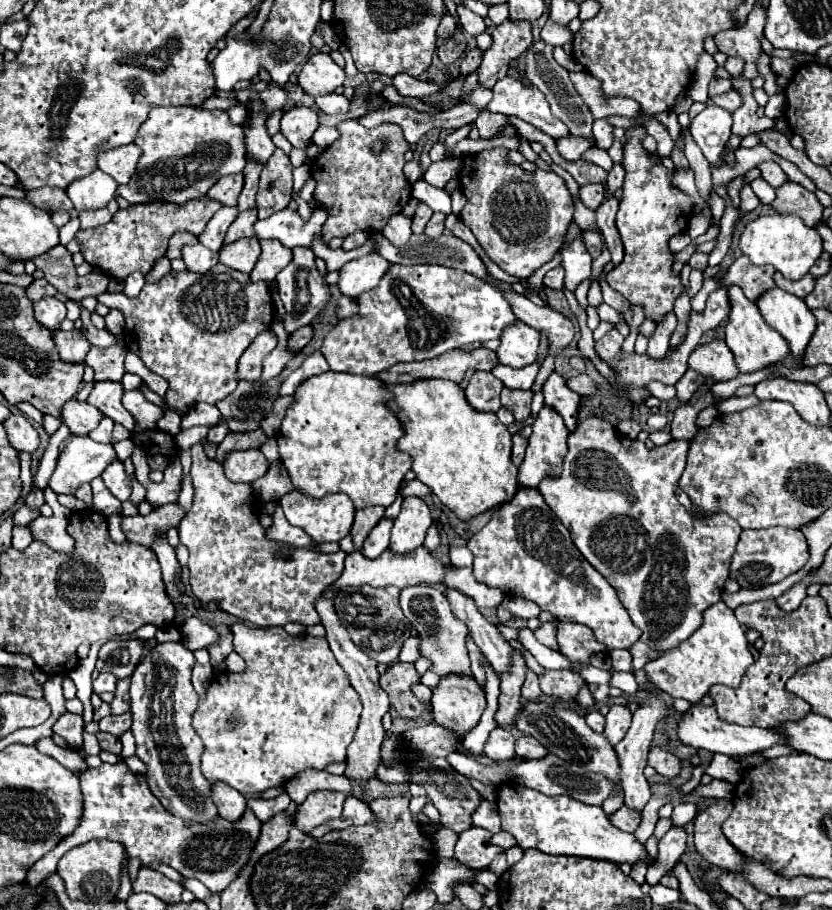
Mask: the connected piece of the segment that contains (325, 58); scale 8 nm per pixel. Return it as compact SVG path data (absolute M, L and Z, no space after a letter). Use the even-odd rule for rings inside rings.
M314 54L310 60L302 66L298 74L298 82L304 88L304 92L312 98L322 94L332 94L338 86L342 86L346 80L344 70L330 58L330 54Z

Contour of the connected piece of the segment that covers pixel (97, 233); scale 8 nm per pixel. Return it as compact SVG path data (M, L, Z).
M204 196L196 200L188 200L182 206L170 204L170 202L150 202L150 204L134 204L126 210L118 210L112 220L104 226L78 230L76 240L80 242L80 252L84 254L84 260L102 270L110 278L124 280L128 274L140 270L142 274L148 274L150 268L158 258L166 254L168 240L174 232L186 230L192 234L200 234L208 220L214 216L214 212L222 208L220 202Z

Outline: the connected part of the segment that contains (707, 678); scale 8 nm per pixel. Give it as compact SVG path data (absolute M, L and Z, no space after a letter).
M718 602L704 612L704 622L700 630L696 630L680 646L648 662L644 666L644 672L648 680L662 692L670 694L672 698L684 698L696 704L710 692L714 684L724 684L732 688L740 686L742 676L746 674L752 662L754 658L748 650L744 628L738 624L732 610L728 610L728 606L722 606L722 602Z

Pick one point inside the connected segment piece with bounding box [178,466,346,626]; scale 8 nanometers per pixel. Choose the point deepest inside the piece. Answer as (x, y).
(232, 563)

